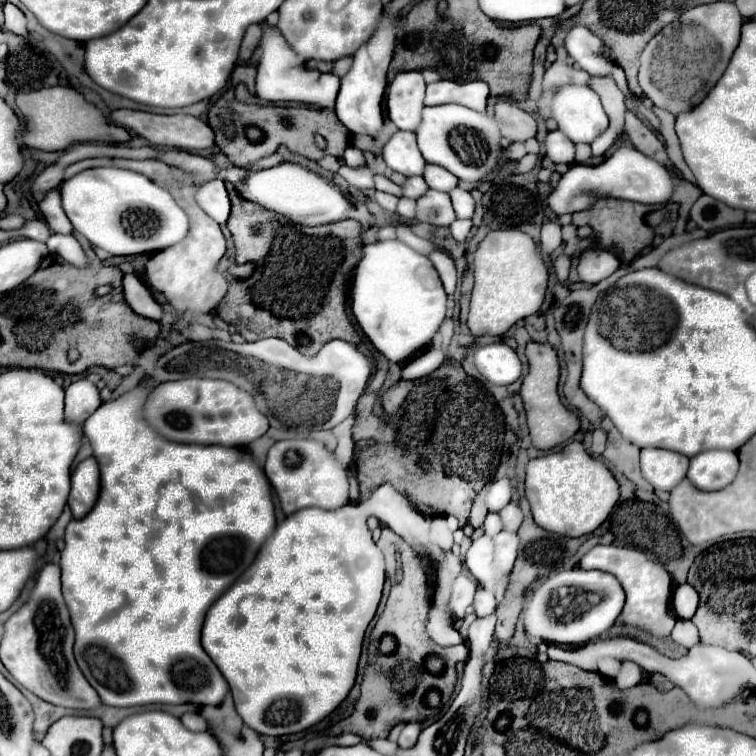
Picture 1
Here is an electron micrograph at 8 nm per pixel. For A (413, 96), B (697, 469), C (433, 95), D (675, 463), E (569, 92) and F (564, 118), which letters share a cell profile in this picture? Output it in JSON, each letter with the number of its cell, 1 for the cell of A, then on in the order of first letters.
{"A":1,"B":2,"C":3,"D":4,"E":5,"F":5}

